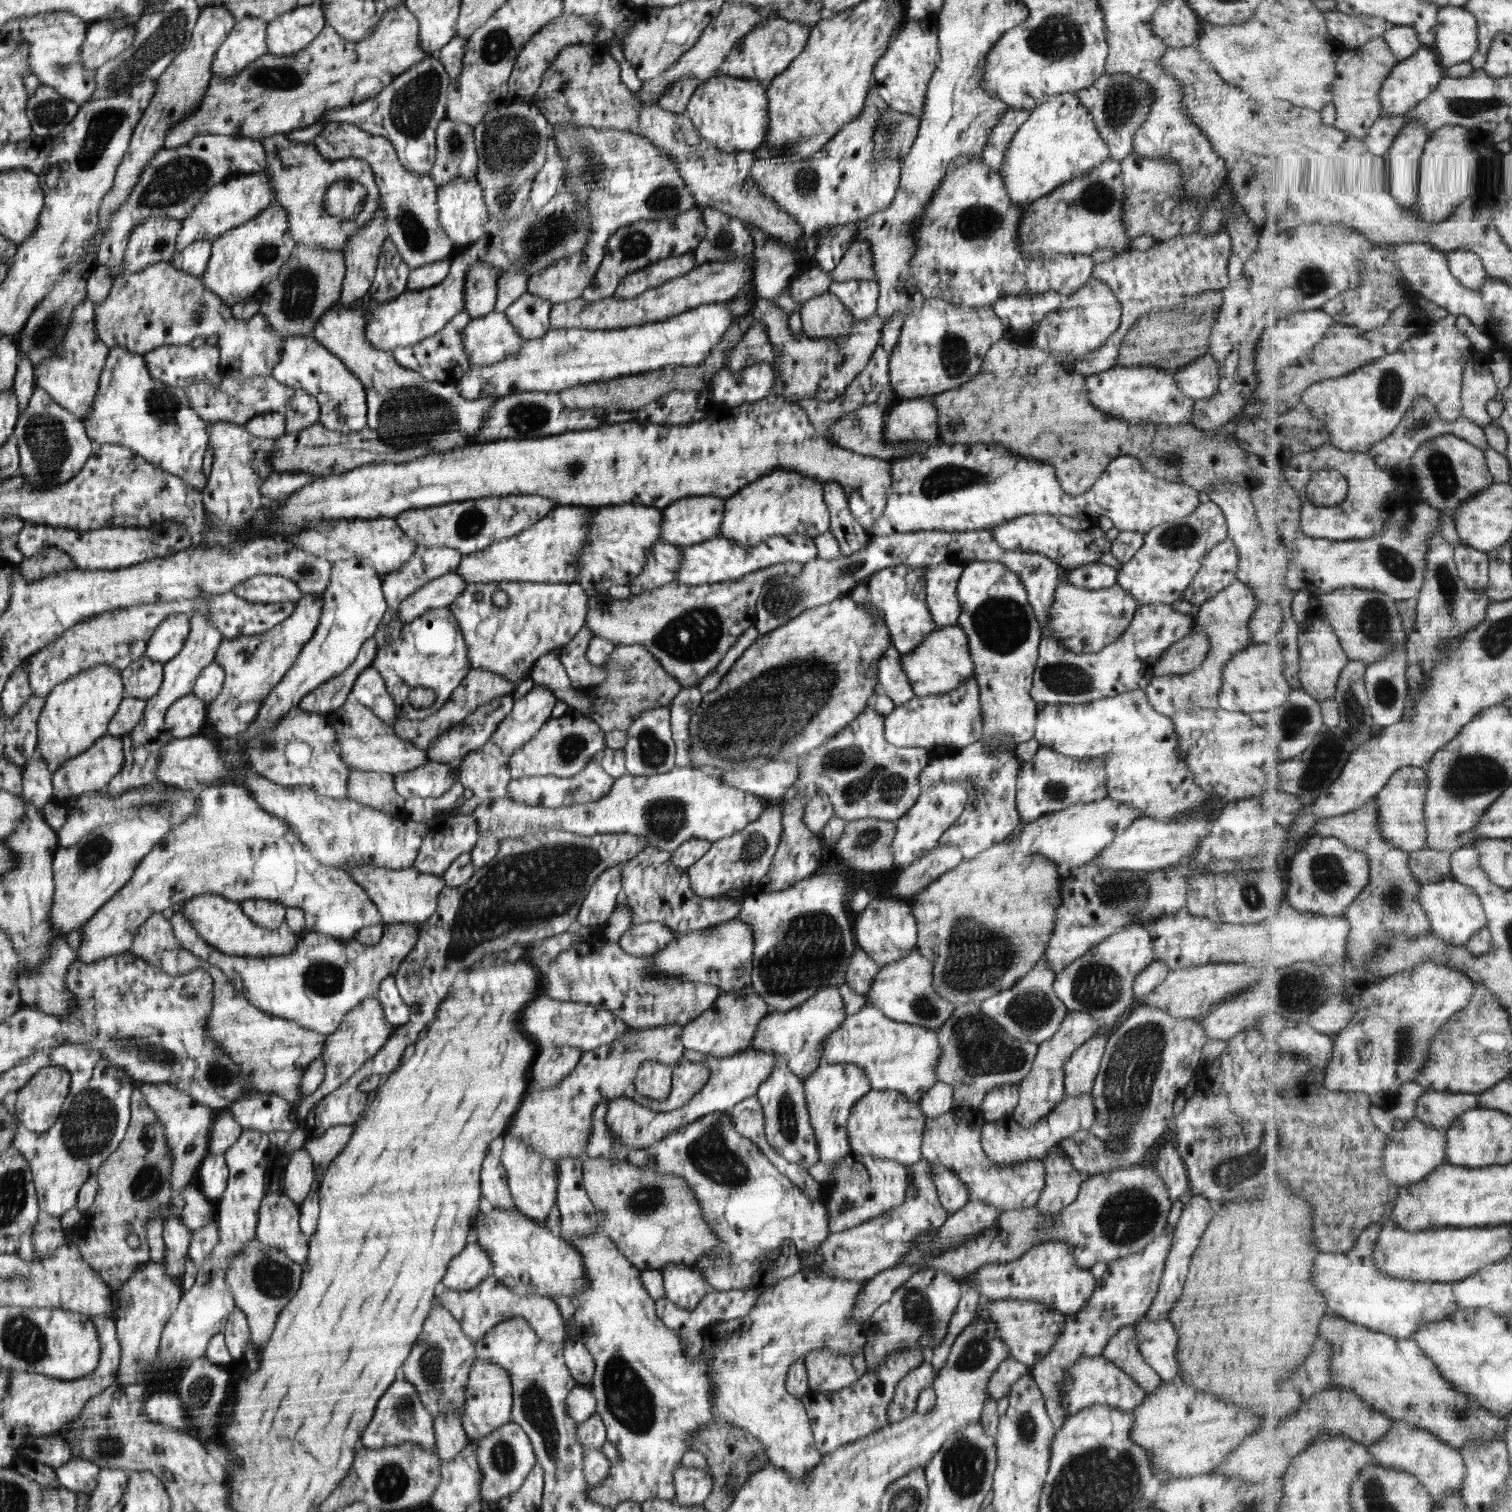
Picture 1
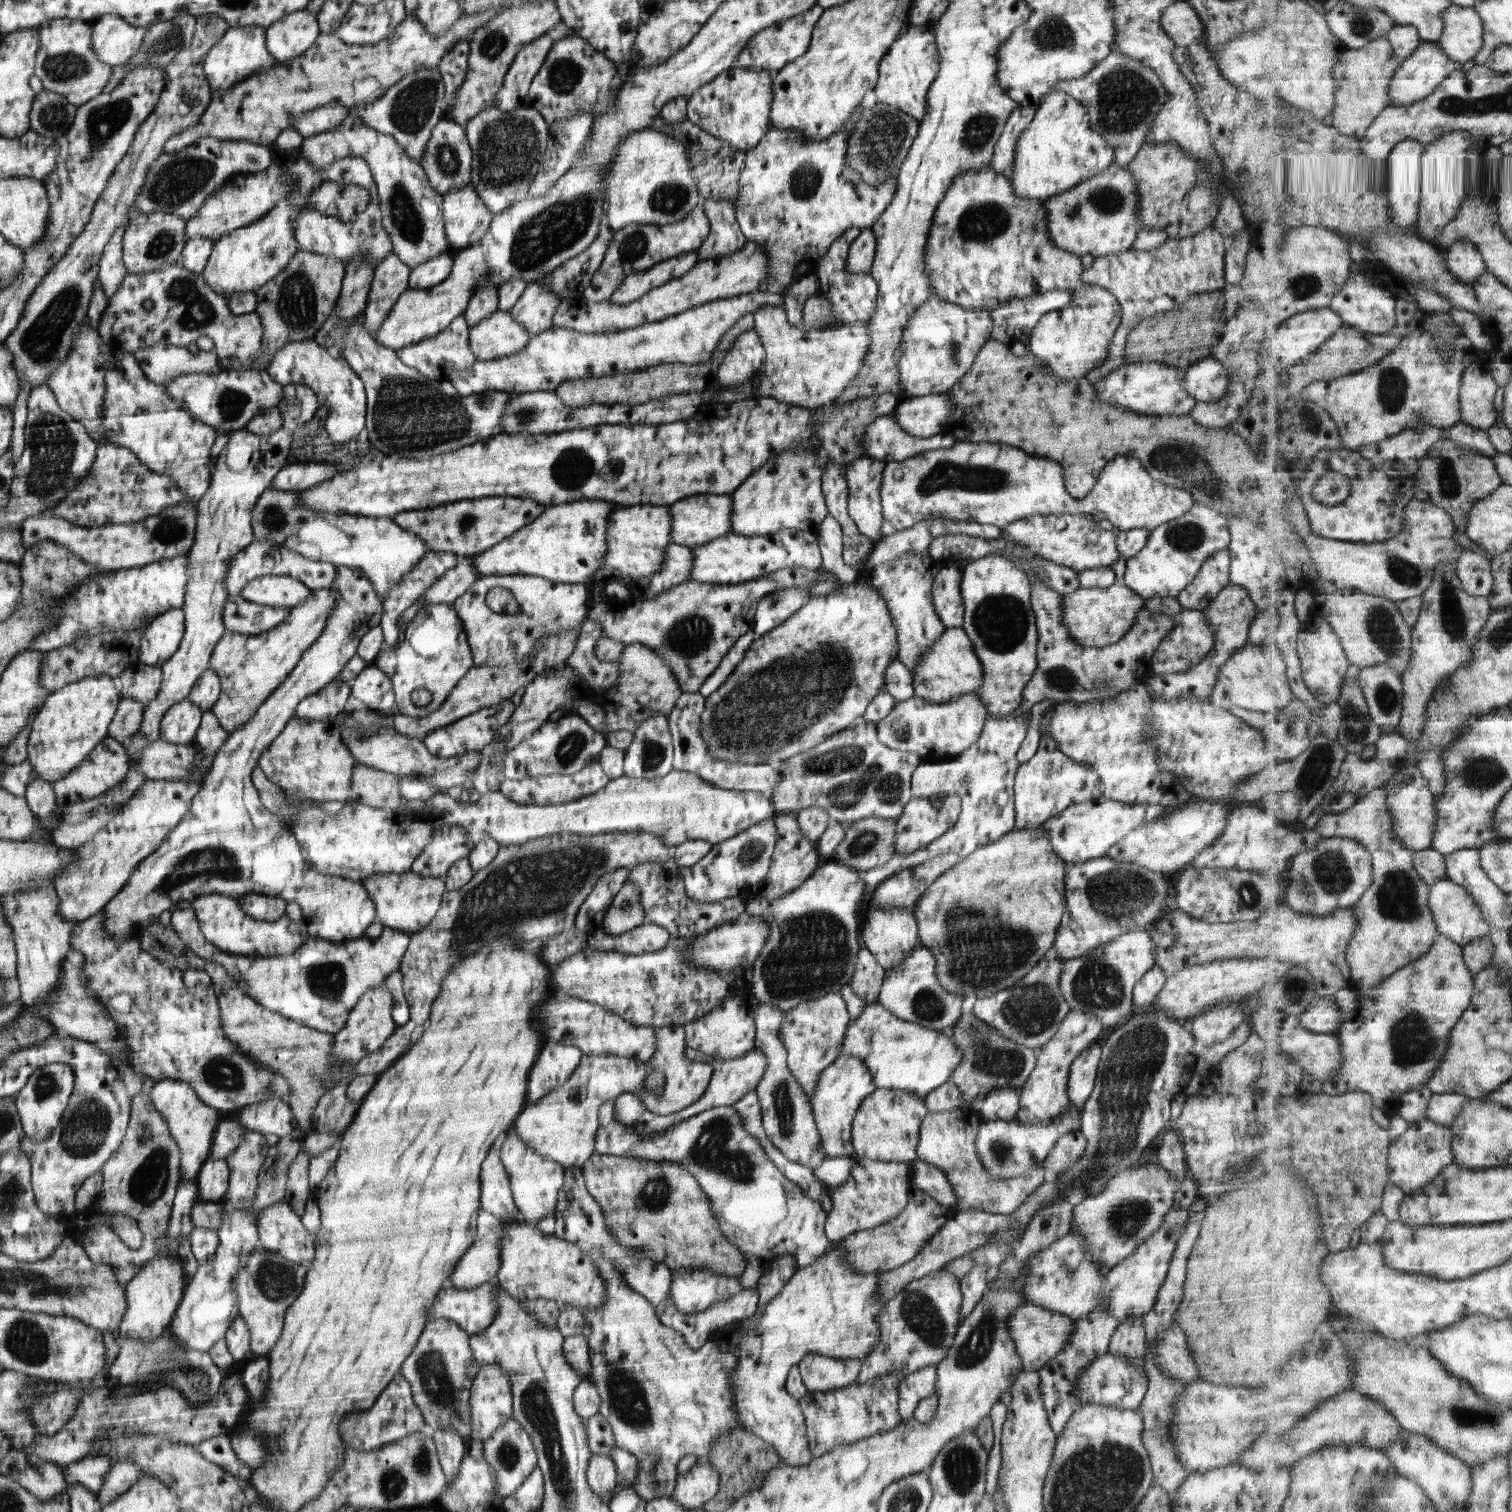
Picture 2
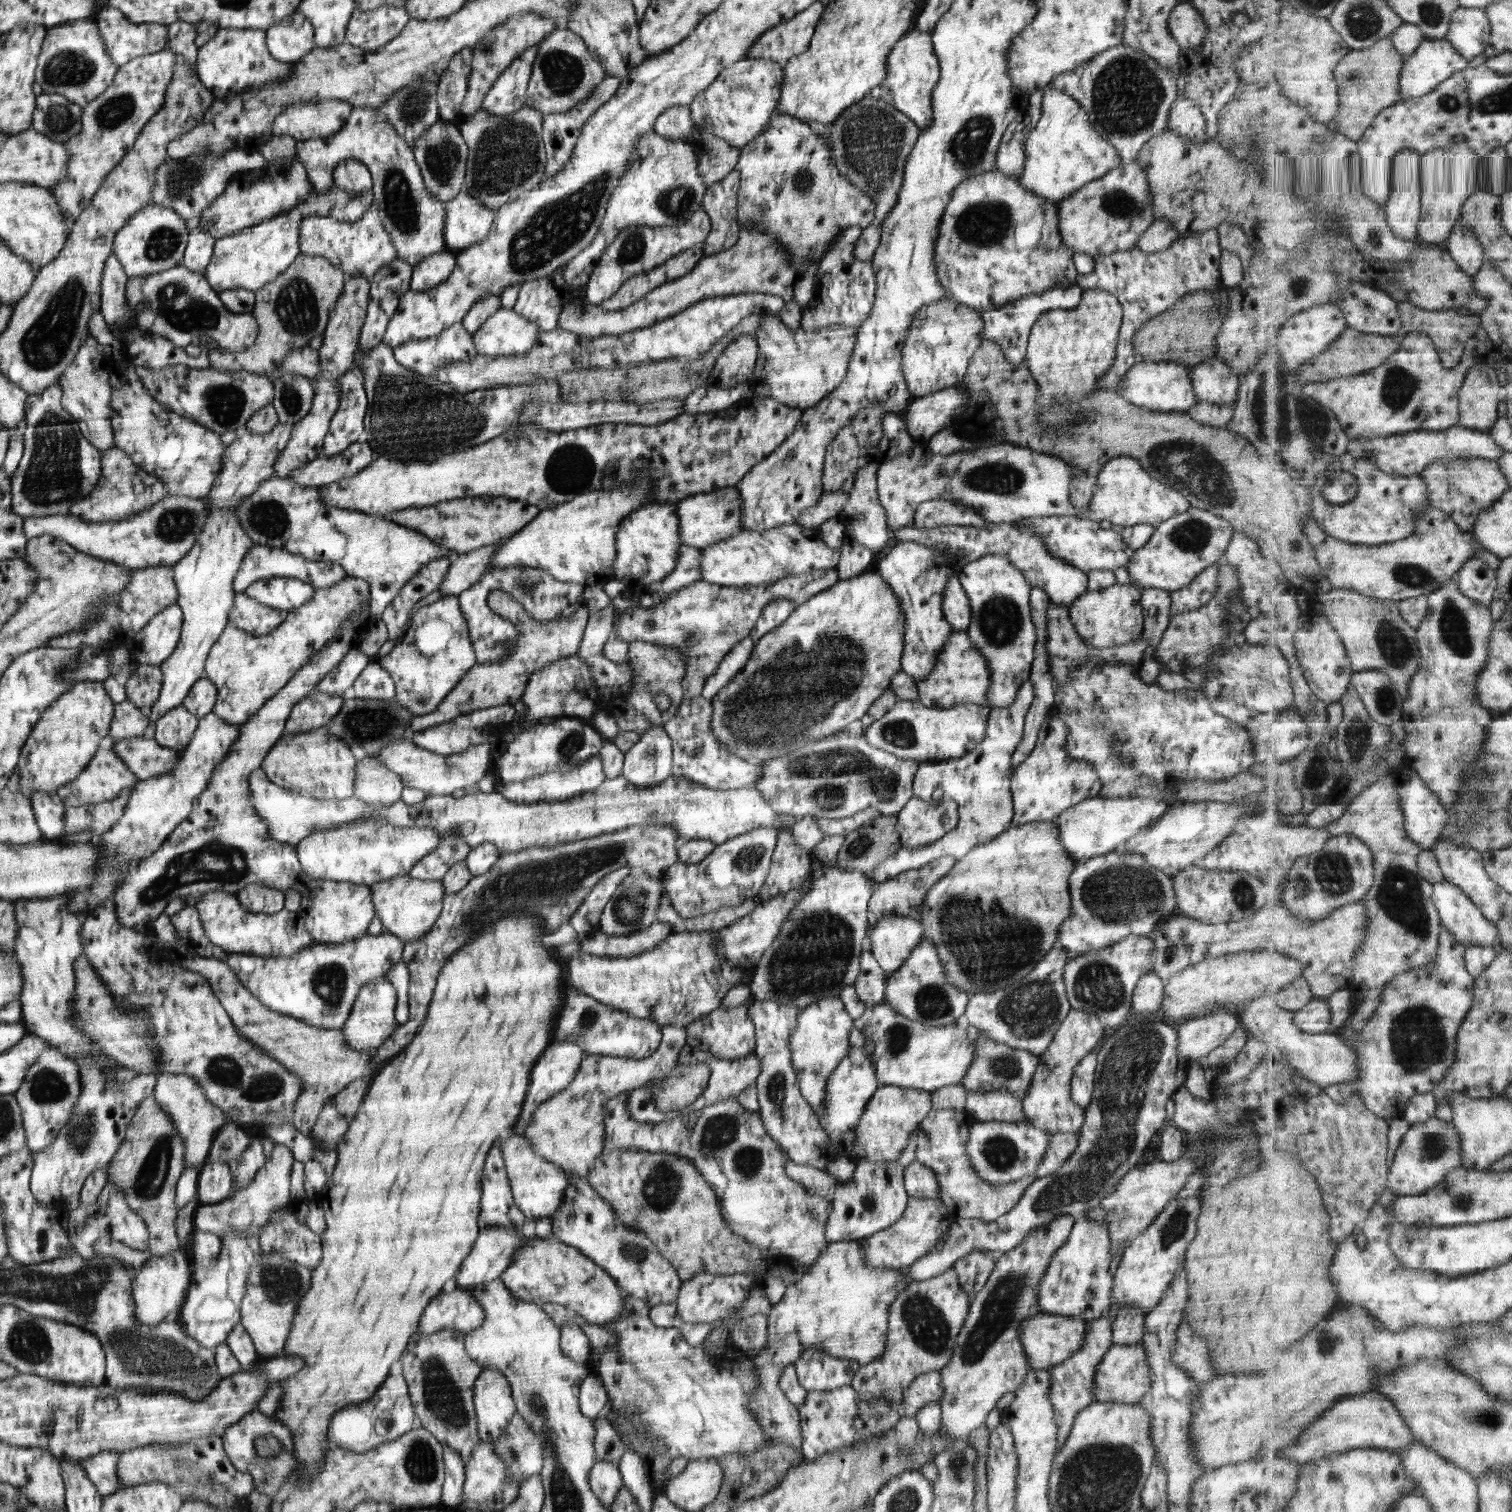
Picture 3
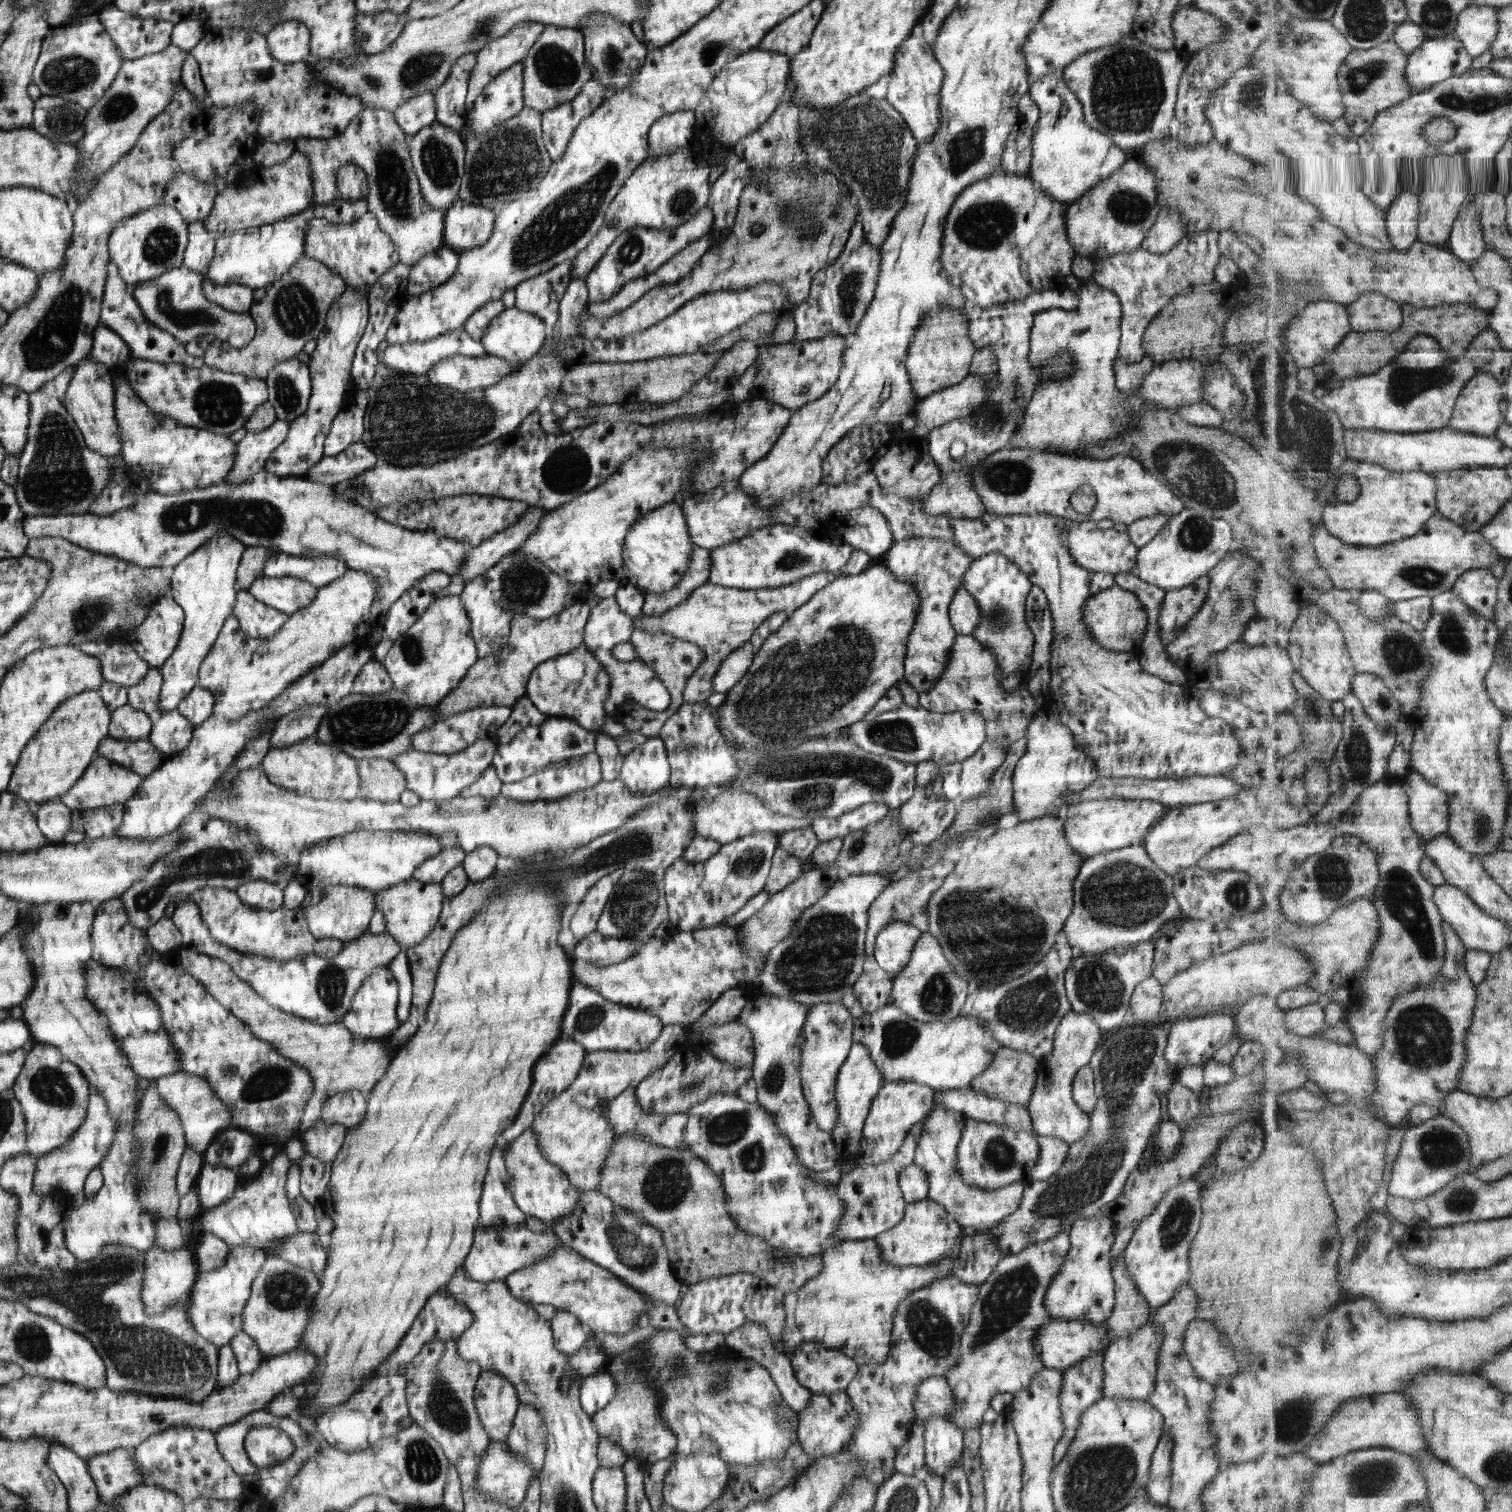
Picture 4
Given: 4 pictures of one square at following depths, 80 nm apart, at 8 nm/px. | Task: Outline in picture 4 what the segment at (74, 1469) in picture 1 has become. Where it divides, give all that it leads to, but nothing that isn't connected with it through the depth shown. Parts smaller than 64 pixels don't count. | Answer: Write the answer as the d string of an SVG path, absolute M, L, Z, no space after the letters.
M133 1447L116 1448L85 1460L88 1474L103 1500L109 1501L116 1495L146 1484L133 1460Z

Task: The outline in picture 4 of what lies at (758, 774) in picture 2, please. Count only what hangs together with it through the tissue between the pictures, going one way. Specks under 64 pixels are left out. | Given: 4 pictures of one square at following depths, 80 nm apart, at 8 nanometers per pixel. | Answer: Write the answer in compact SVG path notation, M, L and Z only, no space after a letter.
M706 701L684 703L663 724L657 736L665 745L669 771L668 784L671 787L693 788L716 791L726 789L735 782L739 772L736 760L731 756L731 748L719 734L711 719L711 710Z

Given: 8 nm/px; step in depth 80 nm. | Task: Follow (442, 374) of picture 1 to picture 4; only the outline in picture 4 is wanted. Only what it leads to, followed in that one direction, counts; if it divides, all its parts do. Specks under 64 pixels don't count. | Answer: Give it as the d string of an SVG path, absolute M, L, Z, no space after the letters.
M463 326L452 330L449 334L439 335L431 340L387 345L382 353L381 363L385 367L413 375L426 375L431 366L435 366L443 358L451 358L455 355L480 358L487 355L483 345L479 341L471 340L471 337L464 331Z

